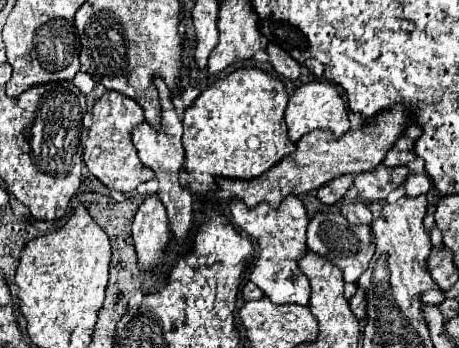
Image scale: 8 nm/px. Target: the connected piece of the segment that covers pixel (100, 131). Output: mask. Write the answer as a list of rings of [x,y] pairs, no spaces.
[[[108,90],[92,106],[90,114],[92,114],[92,126],[88,128],[88,136],[84,142],[84,162],[88,170],[110,190],[124,192],[124,194],[130,194],[136,190],[138,184],[152,180],[154,172],[140,162],[136,148],[132,144],[132,136],[130,136],[130,130],[136,124],[144,122],[144,112],[140,104],[124,94]]]

